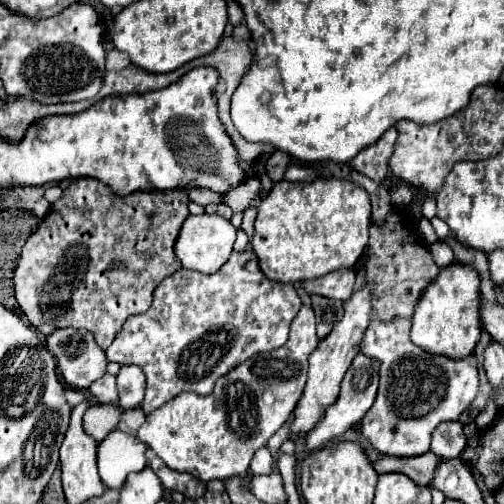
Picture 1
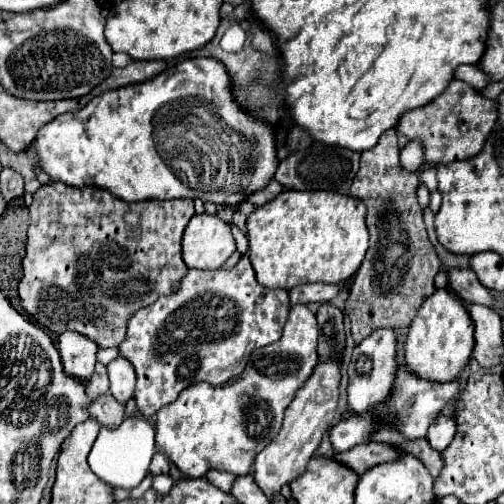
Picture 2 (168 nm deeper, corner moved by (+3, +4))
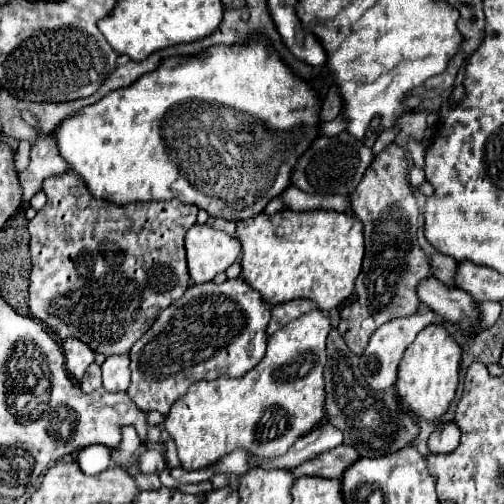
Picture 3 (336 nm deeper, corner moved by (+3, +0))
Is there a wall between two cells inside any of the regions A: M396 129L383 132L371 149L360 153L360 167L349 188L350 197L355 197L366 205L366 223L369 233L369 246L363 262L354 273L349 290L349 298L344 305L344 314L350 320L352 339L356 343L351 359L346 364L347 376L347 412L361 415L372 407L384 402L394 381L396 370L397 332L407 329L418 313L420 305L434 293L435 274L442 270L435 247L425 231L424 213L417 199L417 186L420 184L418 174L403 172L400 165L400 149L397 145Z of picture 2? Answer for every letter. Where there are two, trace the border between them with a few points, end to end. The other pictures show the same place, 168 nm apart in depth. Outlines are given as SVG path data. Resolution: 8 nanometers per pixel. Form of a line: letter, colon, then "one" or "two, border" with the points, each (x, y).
A: two, border (397, 331), (388, 327), (377, 328), (356, 344)

